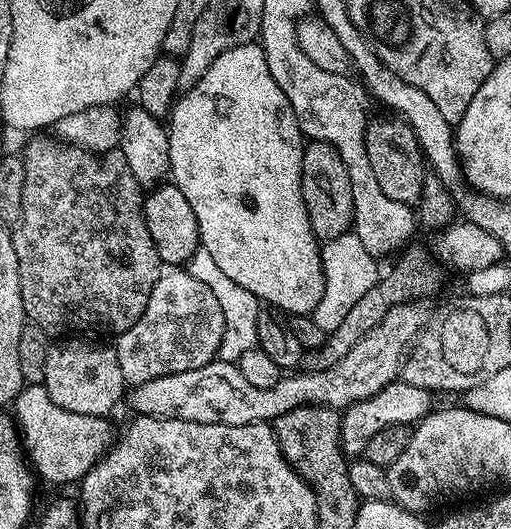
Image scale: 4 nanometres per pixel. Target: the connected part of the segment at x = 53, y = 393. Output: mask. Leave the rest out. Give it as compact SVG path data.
M67 337L62 341L52 342L48 346L47 356L45 357L45 377L42 386L47 388L49 397L55 404L69 413L107 417L110 416L110 411L118 405L119 398L121 400L124 398L125 384L114 346L98 347L95 343L98 342L88 341L83 337Z

